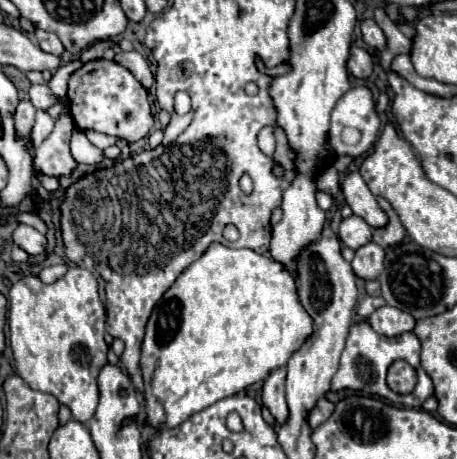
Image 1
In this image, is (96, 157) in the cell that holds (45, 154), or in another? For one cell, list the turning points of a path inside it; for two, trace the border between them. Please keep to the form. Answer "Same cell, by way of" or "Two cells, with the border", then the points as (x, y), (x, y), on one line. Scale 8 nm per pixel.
Two cells, with the border (75, 129), (73, 135), (71, 136), (70, 147), (72, 157), (74, 157), (74, 159), (79, 164)

